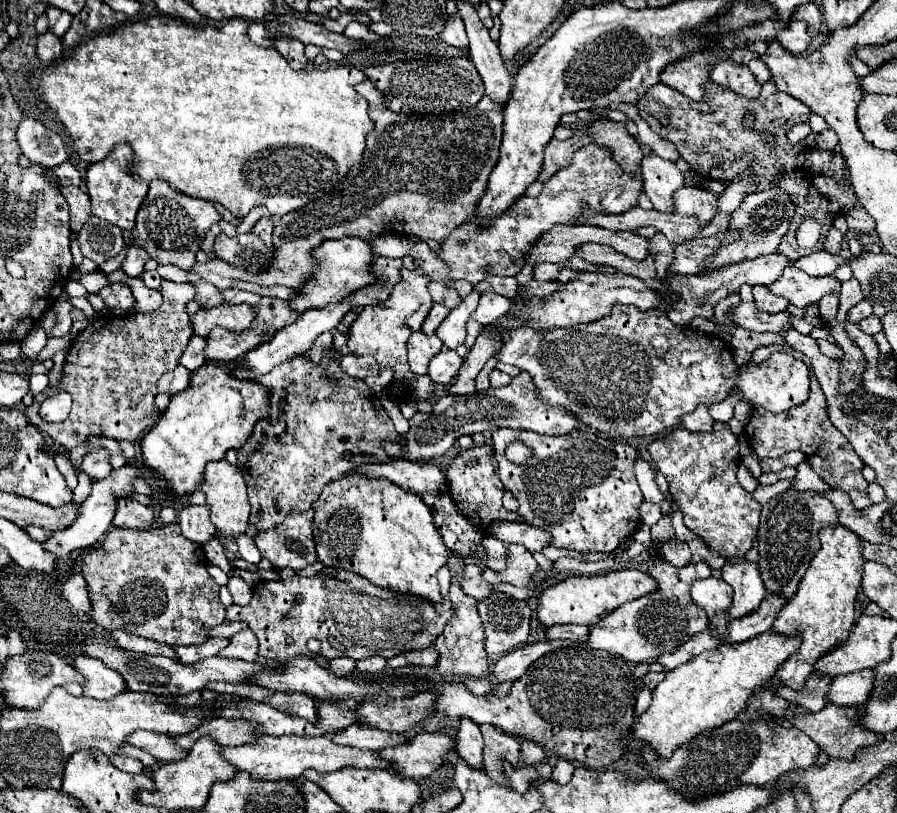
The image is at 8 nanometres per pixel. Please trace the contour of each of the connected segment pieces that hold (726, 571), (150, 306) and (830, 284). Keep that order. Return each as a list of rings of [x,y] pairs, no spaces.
[[[744,560],[740,564],[727,563],[722,567],[722,578],[733,589],[730,620],[748,615],[757,610],[766,596],[764,582],[758,566]]]
[[[116,270],[112,278],[114,278],[114,282],[126,282],[132,288],[134,298],[136,298],[134,310],[138,310],[138,312],[152,312],[152,310],[156,310],[162,304],[162,294],[158,290],[146,288],[140,278],[130,278],[122,270]]]
[[[788,266],[776,282],[768,284],[768,292],[786,298],[790,304],[798,308],[806,308],[810,304],[820,302],[820,298],[830,292],[840,292],[840,282],[832,276],[812,278],[804,274],[800,268]]]

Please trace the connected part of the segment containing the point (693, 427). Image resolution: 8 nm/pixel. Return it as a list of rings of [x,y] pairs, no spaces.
[[[698,406],[692,414],[684,414],[684,418],[680,420],[680,428],[688,430],[688,432],[710,432],[712,430],[712,418],[708,414],[706,406]]]

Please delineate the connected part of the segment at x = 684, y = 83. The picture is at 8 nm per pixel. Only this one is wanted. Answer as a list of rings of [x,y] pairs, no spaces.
[[[694,50],[690,56],[680,58],[680,62],[668,64],[660,72],[660,82],[678,90],[680,94],[688,96],[690,100],[702,100],[704,90],[702,84],[708,82],[710,70],[706,64],[706,58],[700,50]]]

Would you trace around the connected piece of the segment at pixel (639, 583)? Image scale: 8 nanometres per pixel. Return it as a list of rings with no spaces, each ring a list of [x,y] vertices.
[[[616,570],[596,576],[570,576],[554,586],[544,588],[538,594],[538,620],[544,628],[556,624],[586,624],[592,626],[600,622],[606,614],[616,610],[628,600],[636,600],[652,590],[656,590],[656,580],[640,570]]]

